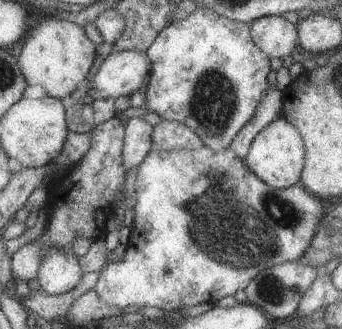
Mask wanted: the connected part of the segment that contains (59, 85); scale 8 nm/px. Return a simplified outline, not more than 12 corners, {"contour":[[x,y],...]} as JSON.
{"contour":[[49,18],[22,39],[26,84],[71,94],[95,60],[82,27]]}

